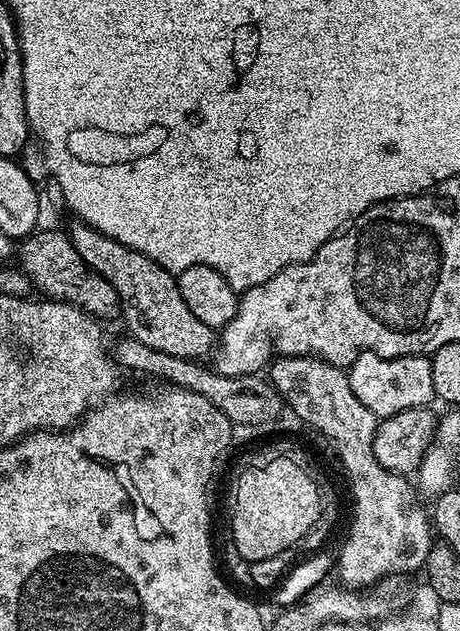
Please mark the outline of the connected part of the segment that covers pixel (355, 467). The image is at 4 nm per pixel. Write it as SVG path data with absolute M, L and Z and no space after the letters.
M288 355L275 358L269 364L269 371L269 382L273 383L282 396L285 406L289 410L291 407L308 426L323 431L334 442L334 447L338 450L338 459L342 462L347 477L350 478L350 491L354 494L354 520L350 523L350 532L347 533L346 540L342 543L342 552L338 555L336 573L338 569L338 575L342 578L339 580L347 587L370 589L390 575L406 577L409 576L409 571L421 572L426 566L426 558L432 546L431 520L427 512L426 515L422 512L422 507L418 504L419 496L411 480L405 475L384 469L380 461L376 461L374 438L380 419L372 413L372 409L360 405L360 397L352 393L349 374L341 367L325 363L323 359L315 359L313 355Z

